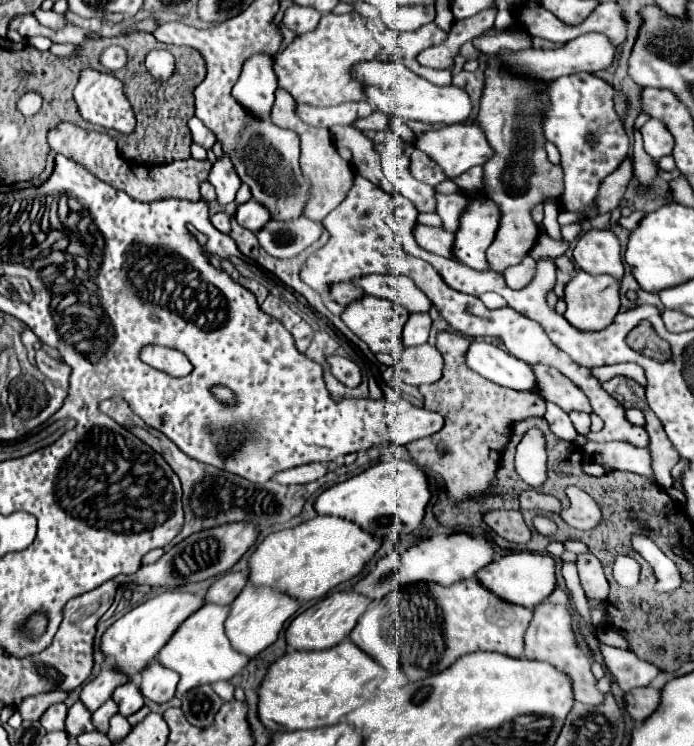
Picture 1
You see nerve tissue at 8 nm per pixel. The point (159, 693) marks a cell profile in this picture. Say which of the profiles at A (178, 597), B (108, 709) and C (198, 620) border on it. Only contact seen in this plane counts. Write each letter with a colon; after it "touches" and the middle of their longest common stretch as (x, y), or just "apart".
A: touches (146, 666)
B: apart
C: touches (171, 670)

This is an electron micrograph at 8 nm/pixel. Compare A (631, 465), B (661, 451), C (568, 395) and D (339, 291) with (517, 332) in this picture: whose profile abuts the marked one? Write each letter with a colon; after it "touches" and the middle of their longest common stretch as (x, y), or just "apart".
A: touches (619, 440)
B: touches (648, 436)
C: touches (568, 379)
D: touches (337, 283)

